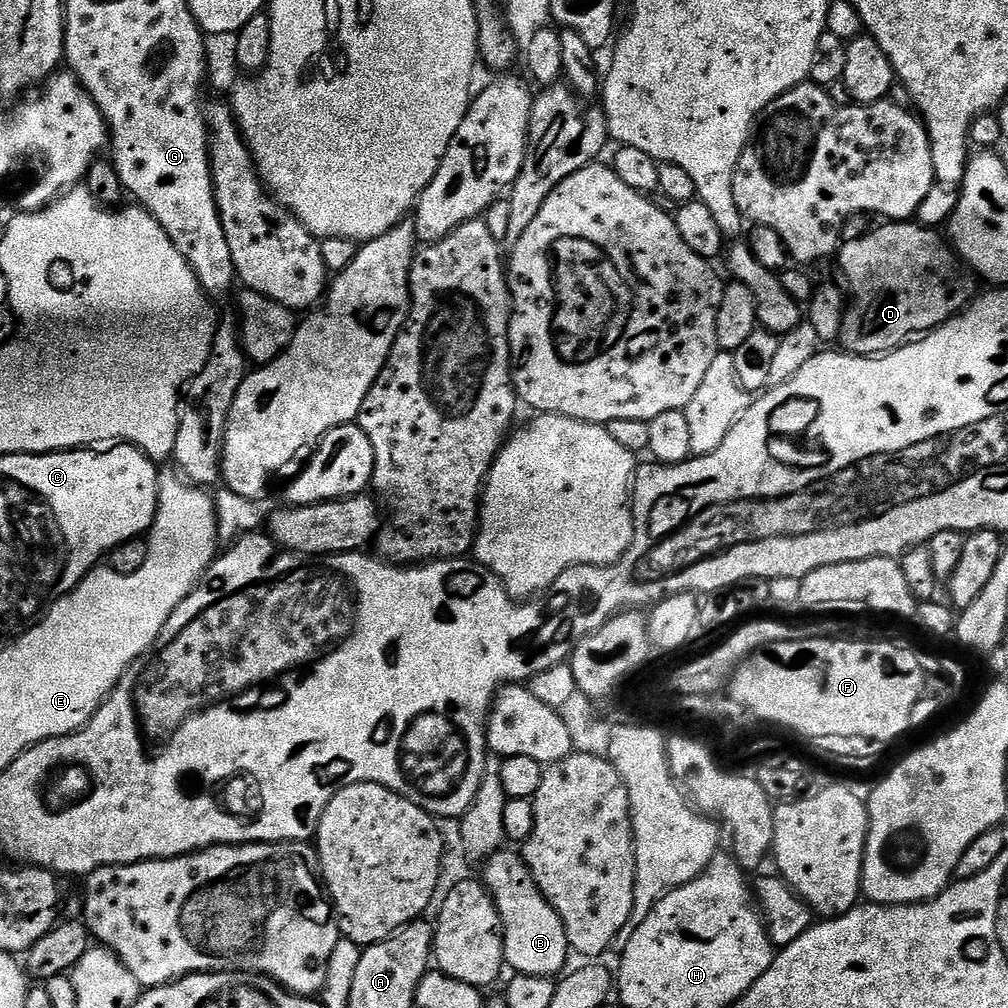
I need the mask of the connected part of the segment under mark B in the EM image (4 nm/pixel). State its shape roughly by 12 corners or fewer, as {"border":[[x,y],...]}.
{"border":[[519,851],[495,852],[482,883],[504,926],[507,967],[559,977],[562,918]]}

